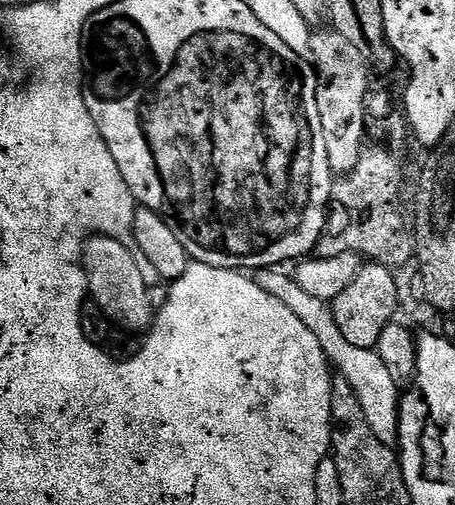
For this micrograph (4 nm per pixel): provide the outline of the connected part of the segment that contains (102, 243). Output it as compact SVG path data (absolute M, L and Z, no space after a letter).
M91 235L82 246L82 268L86 274L89 298L94 298L95 305L116 326L126 331L145 332L153 324L156 314L155 304L150 304L150 291L146 288L141 266L143 264L136 258L135 252L123 240L107 235Z

